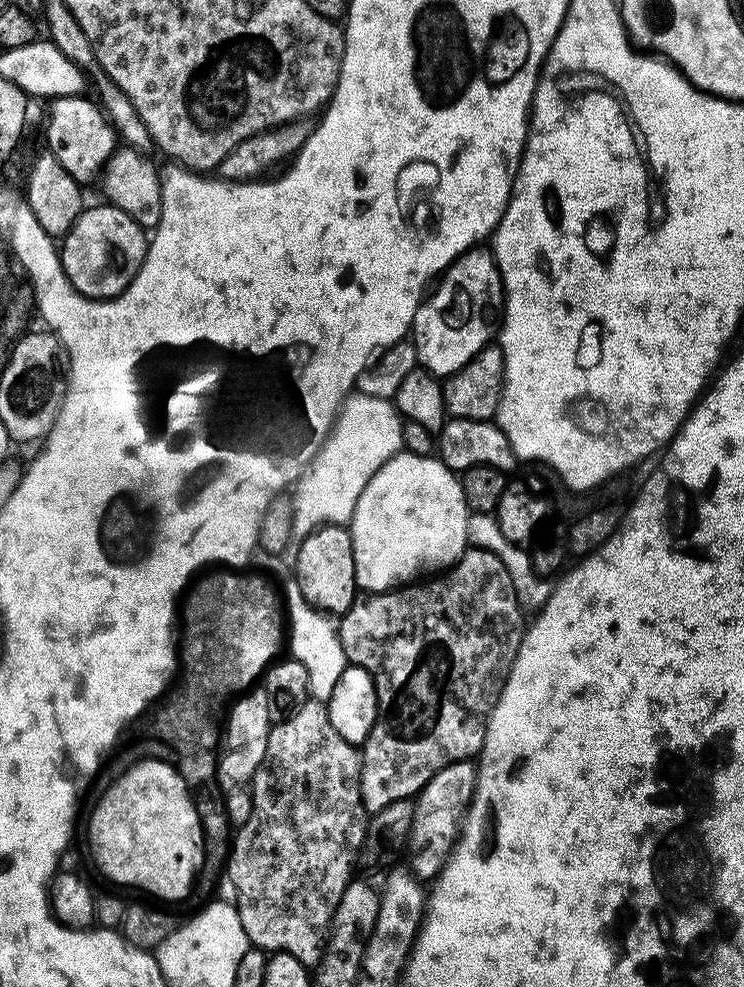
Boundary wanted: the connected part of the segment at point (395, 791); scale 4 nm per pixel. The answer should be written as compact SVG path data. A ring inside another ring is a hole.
M468 546L461 554L460 559L447 570L420 581L422 581L421 584L408 582L403 586L393 587L389 591L357 595L350 610L342 613L338 620L338 631L345 661L357 668L367 668L372 675L372 681L376 683L376 721L367 740L362 745L364 761L360 771L362 802L364 809L370 814L378 810L386 810L386 806L390 806L390 802L415 797L426 786L426 782L430 782L430 778L434 778L434 774L438 774L438 770L459 760L472 760L479 757L488 729L488 715L492 713L492 708L500 697L500 691L508 680L526 631L526 616L514 594L514 581L510 578L510 570L506 570L502 558L498 558L498 554L494 554L490 550Z

